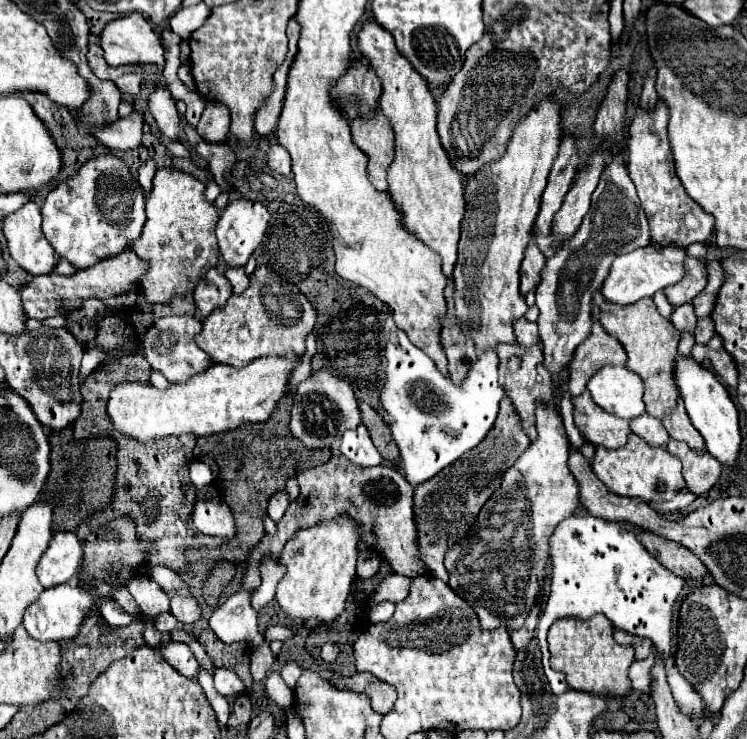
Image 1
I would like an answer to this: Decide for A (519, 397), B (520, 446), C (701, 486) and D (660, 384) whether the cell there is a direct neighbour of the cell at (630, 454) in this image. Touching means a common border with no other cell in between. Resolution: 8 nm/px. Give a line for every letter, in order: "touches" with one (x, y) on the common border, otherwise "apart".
A: apart
B: apart
C: touches (680, 471)
D: apart

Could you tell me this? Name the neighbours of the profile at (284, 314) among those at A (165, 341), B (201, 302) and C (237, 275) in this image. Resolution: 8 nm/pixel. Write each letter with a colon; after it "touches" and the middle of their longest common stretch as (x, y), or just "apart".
A: touches (199, 346)
B: touches (218, 308)
C: touches (244, 290)

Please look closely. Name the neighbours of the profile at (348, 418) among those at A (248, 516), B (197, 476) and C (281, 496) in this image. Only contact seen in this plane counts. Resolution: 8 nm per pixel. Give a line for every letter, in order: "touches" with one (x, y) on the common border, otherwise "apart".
A: touches (294, 436)
B: apart
C: apart

